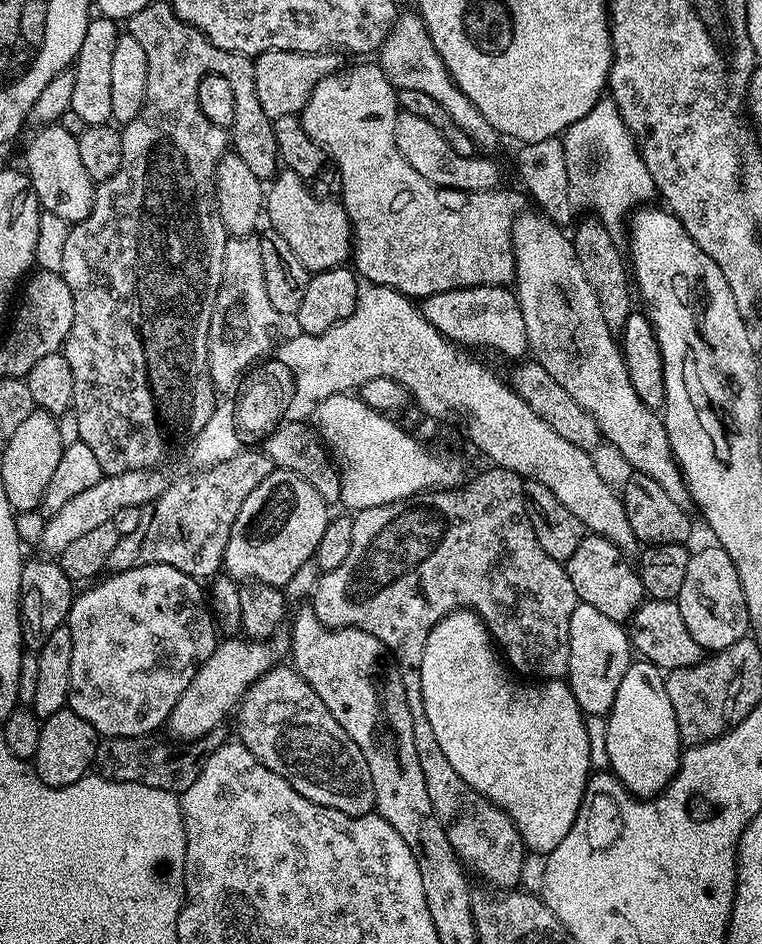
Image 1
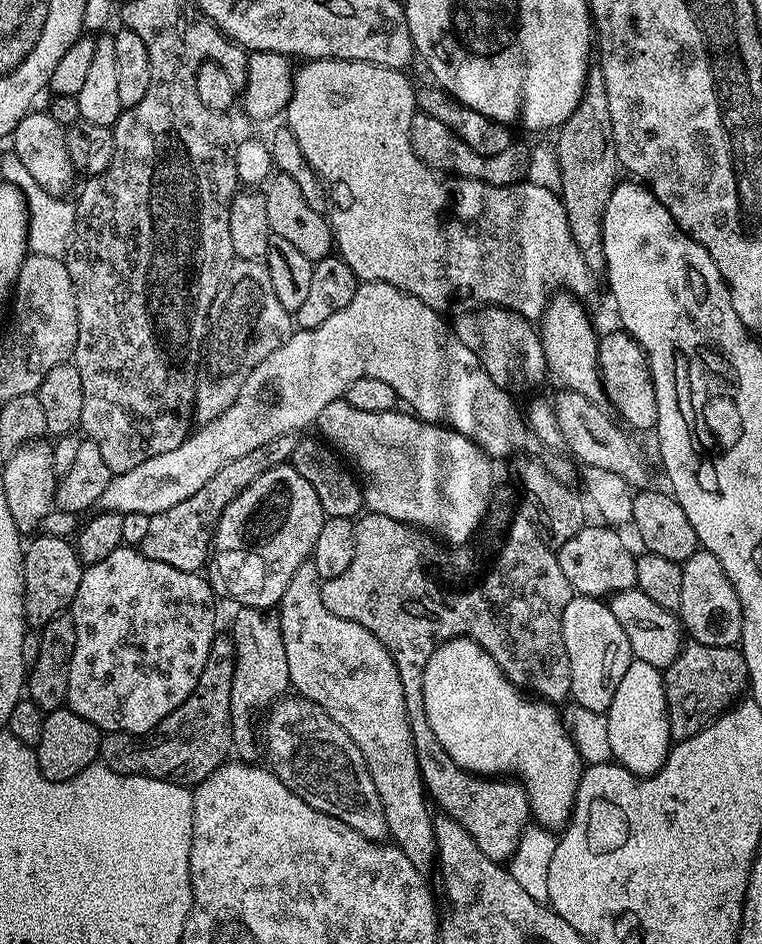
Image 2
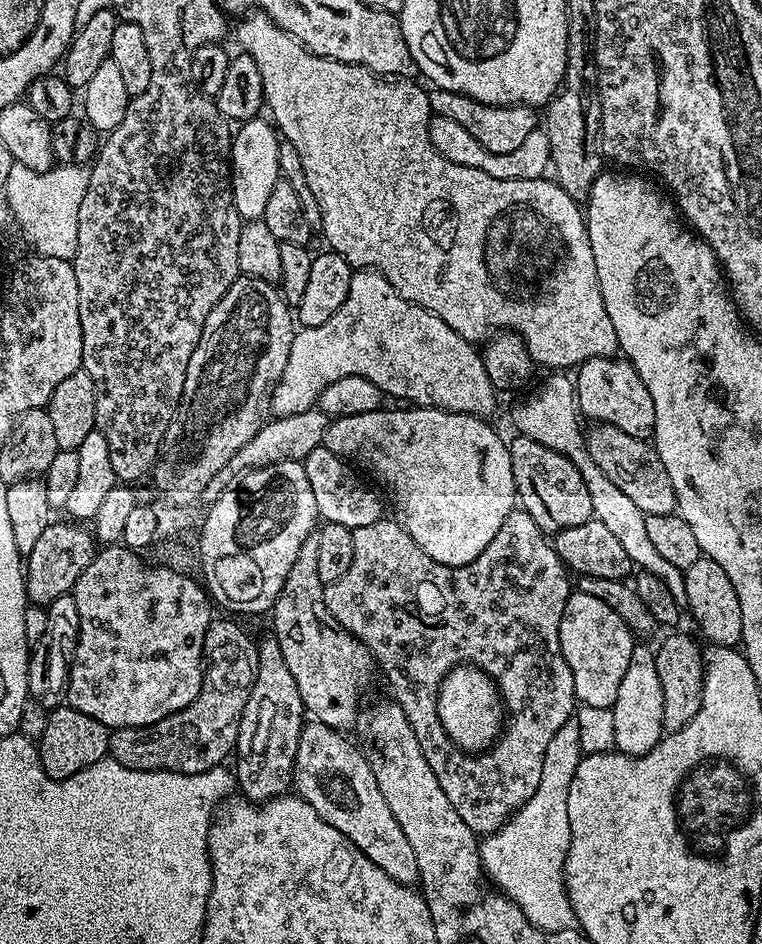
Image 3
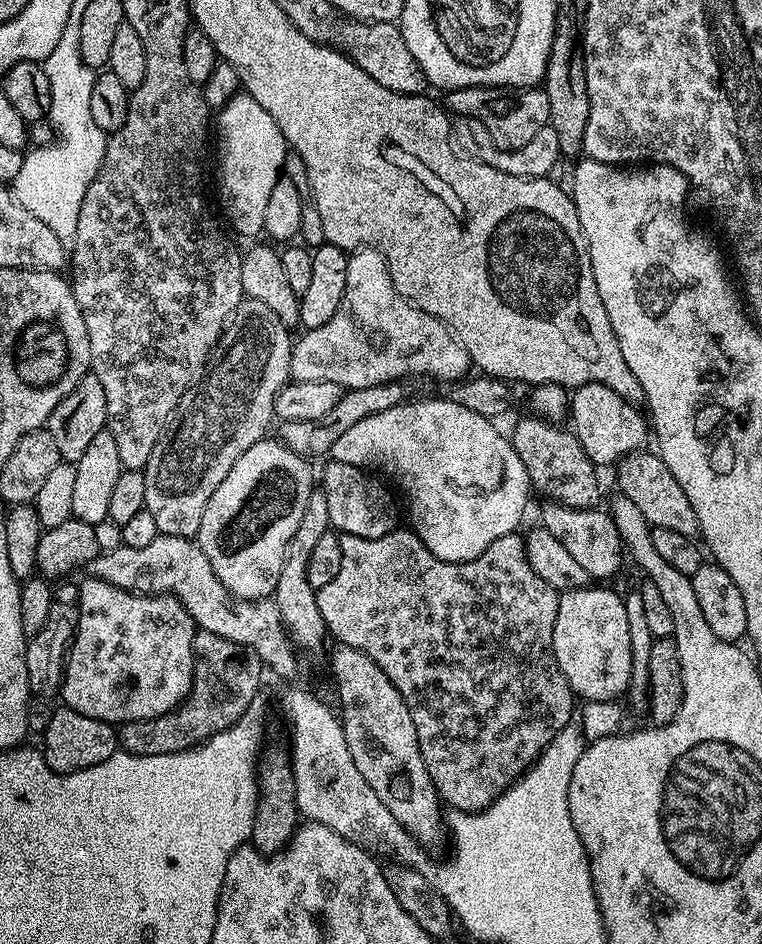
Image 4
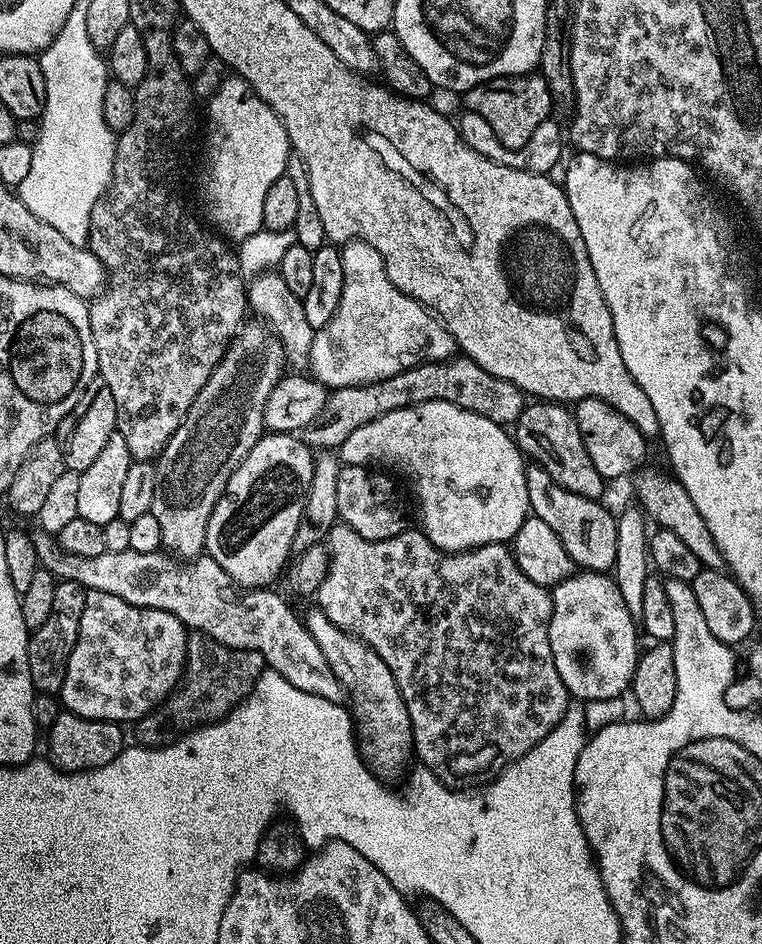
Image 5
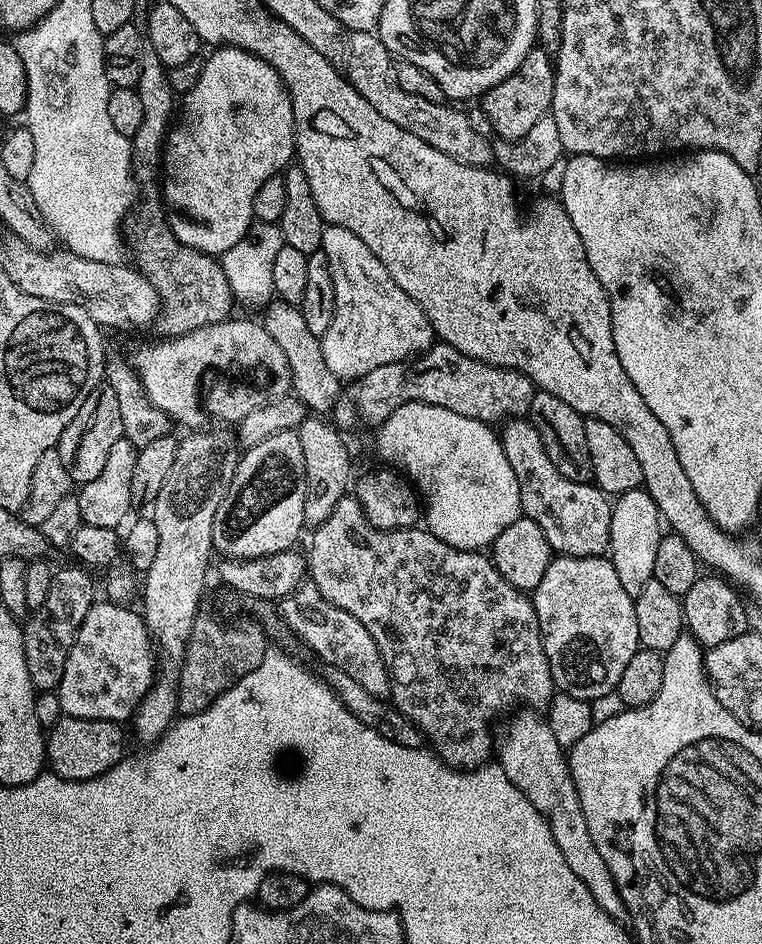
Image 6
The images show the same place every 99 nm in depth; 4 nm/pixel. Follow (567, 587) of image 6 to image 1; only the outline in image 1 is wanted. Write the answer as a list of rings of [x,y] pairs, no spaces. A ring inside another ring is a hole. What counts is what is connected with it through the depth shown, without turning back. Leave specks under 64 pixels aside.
[[[577,603],[574,614],[570,614],[570,662],[566,683],[574,694],[578,706],[584,715],[600,715],[607,717],[614,706],[614,698],[618,694],[618,686],[622,686],[622,674],[626,674],[629,664],[634,659],[634,649],[630,643],[629,633],[624,624],[606,618],[606,614],[594,610],[594,606]]]

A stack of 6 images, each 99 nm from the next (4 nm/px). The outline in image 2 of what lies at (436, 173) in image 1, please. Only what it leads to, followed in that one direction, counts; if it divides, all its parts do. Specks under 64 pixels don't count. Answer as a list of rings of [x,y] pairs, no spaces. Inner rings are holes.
[[[417,111],[410,126],[410,142],[414,154],[428,168],[435,168],[441,174],[451,174],[453,176],[464,176],[467,180],[481,180],[490,186],[510,186],[521,183],[527,177],[528,163],[530,162],[529,145],[513,142],[506,146],[506,150],[501,150],[499,154],[474,154],[466,142],[454,135],[442,122],[430,118],[426,114]]]

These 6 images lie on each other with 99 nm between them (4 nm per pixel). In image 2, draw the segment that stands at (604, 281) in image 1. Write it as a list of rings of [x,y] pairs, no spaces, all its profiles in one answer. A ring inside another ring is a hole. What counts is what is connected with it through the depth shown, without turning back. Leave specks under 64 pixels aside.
[[[599,66],[589,67],[584,83],[584,97],[574,114],[570,114],[570,118],[566,118],[566,122],[560,125],[555,136],[554,147],[562,174],[558,195],[564,203],[566,222],[570,222],[574,246],[578,246],[578,254],[582,254],[582,262],[586,262],[589,270],[596,274],[603,273],[602,222],[606,202],[618,183],[618,161],[610,126],[610,102],[606,102],[606,82]]]

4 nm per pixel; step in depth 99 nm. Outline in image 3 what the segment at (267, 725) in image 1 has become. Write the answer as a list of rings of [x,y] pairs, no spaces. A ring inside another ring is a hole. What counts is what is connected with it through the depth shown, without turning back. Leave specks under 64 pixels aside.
[[[305,723],[298,738],[298,752],[292,771],[295,795],[314,806],[323,820],[350,838],[350,842],[354,842],[354,846],[358,846],[358,850],[362,850],[374,866],[386,870],[394,882],[419,885],[418,858],[414,858],[414,849],[410,847],[406,834],[402,834],[398,818],[390,814],[390,806],[386,806],[386,798],[382,798],[382,790],[378,790],[367,755],[344,736],[347,735],[343,731],[325,724]]]

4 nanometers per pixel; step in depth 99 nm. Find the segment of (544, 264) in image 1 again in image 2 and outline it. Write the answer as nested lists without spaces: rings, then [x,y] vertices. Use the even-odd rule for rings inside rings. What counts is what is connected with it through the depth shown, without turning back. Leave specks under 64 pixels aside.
[[[560,290],[549,299],[544,314],[538,321],[542,350],[546,354],[548,372],[561,380],[569,392],[577,392],[597,402],[605,399],[604,383],[600,380],[598,362],[598,332],[592,329],[592,320],[581,301],[567,291]]]

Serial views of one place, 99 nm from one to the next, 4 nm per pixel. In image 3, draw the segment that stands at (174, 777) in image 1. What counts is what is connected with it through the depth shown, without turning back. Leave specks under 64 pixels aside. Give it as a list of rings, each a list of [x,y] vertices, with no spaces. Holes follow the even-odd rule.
[[[213,618],[210,626],[206,630],[206,638],[204,639],[204,677],[202,678],[202,686],[198,690],[198,698],[194,698],[194,702],[190,702],[190,706],[186,706],[182,710],[178,710],[174,714],[170,714],[166,718],[162,718],[162,722],[154,722],[150,726],[142,726],[141,728],[113,728],[108,734],[108,756],[116,760],[122,766],[126,766],[130,770],[142,770],[143,772],[177,772],[178,774],[202,774],[211,768],[221,767],[225,763],[224,759],[233,755],[236,747],[236,739],[238,738],[238,726],[242,722],[242,710],[246,706],[246,698],[250,698],[250,690],[254,686],[254,678],[258,674],[258,644],[254,639],[248,637],[248,632],[240,624],[235,624],[235,619],[224,618],[228,620],[220,620]]]

